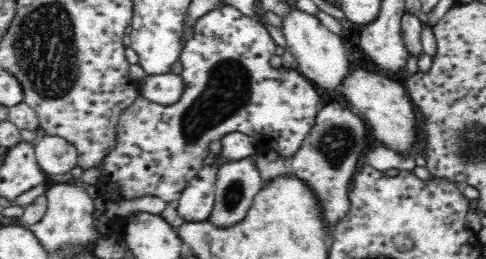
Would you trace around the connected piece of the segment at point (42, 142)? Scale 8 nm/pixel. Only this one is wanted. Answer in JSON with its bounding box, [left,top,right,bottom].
[34,135,78,174]

